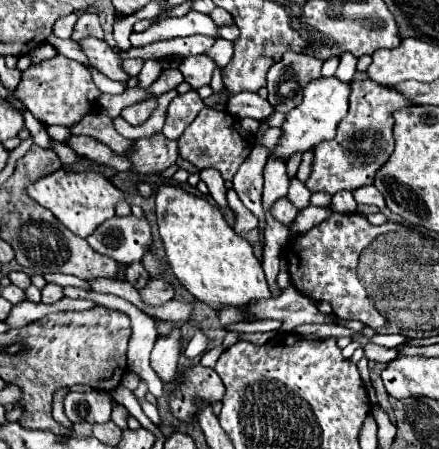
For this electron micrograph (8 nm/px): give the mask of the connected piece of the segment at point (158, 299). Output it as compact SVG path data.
M149 279L147 285L139 291L139 295L147 305L163 305L173 299L173 289L163 279Z

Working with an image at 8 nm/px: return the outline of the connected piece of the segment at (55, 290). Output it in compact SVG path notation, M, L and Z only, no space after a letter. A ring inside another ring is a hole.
M47 283L43 289L41 289L41 301L43 303L55 303L63 297L63 289L59 285L51 285Z

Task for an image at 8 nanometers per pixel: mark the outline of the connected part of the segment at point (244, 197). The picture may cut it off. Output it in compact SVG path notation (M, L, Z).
M255 145L249 159L239 167L233 177L233 189L237 191L243 205L255 213L257 219L265 217L261 193L263 193L263 167L267 159L267 149L263 145Z

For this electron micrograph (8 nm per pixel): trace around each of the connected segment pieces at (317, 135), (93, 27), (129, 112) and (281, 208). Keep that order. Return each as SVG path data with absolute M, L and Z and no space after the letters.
M319 77L309 87L305 89L303 103L297 105L293 111L289 111L285 123L283 123L283 139L279 149L273 153L275 157L289 159L295 151L307 151L309 147L315 147L321 141L333 139L339 121L347 115L349 107L349 97L351 97L351 83L345 83L341 79L333 77Z
M81 13L79 21L75 25L75 31L71 35L71 39L81 39L81 35L93 35L93 37L103 37L103 29L101 29L101 21L97 13Z
M147 97L147 99L139 101L139 103L133 103L133 105L125 107L121 111L121 117L131 125L141 125L153 115L155 109L157 109L157 97Z
M281 197L281 199L277 199L273 205L271 205L271 215L277 219L277 221L281 221L283 225L289 225L293 219L295 219L295 215L297 215L297 207L287 199L287 197Z

